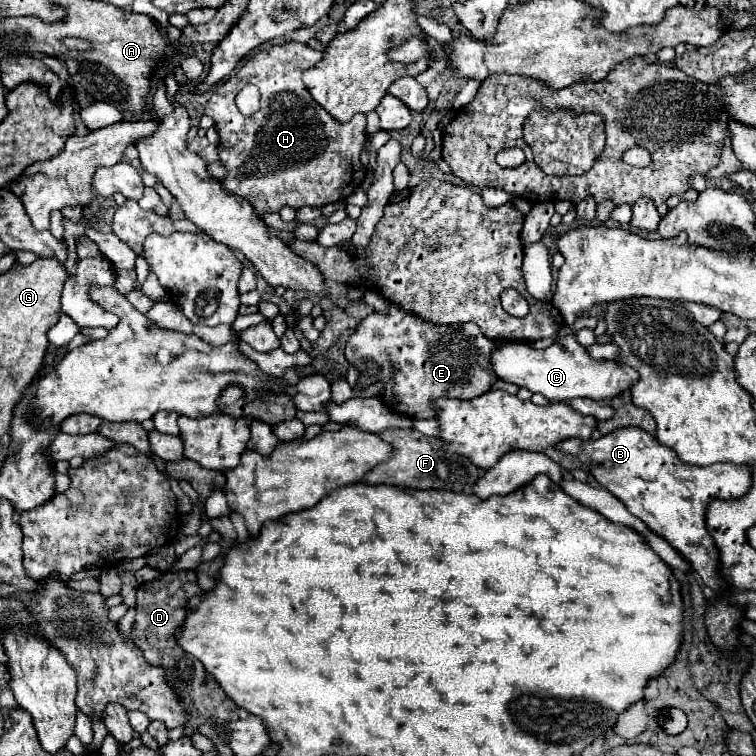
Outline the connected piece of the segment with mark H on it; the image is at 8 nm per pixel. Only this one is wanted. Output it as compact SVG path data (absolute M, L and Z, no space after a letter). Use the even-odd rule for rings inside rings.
M284 43L270 47L268 51L252 55L228 81L214 89L210 101L206 103L204 113L214 119L214 125L222 139L218 145L220 161L228 169L226 179L222 179L220 183L230 193L250 201L250 205L254 205L260 215L264 215L264 211L280 211L286 205L292 209L300 209L304 205L322 207L328 203L336 203L350 197L350 193L364 181L366 167L360 163L360 151L369 139L364 133L366 115L358 113L348 123L340 125L310 97L308 89L302 83L302 73L320 61L322 53L302 43ZM248 83L258 85L262 95L262 107L254 117L244 117L234 103L238 91Z

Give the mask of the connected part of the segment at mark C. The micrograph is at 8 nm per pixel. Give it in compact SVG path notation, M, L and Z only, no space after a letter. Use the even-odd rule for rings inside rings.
M574 335L560 339L558 343L538 351L528 343L504 343L494 349L492 357L492 373L500 381L514 383L518 387L526 387L532 393L540 393L550 401L566 401L574 397L590 397L590 399L612 399L618 393L630 389L634 381L638 381L638 373L626 365L618 365L616 361L596 361L586 349L576 341Z

